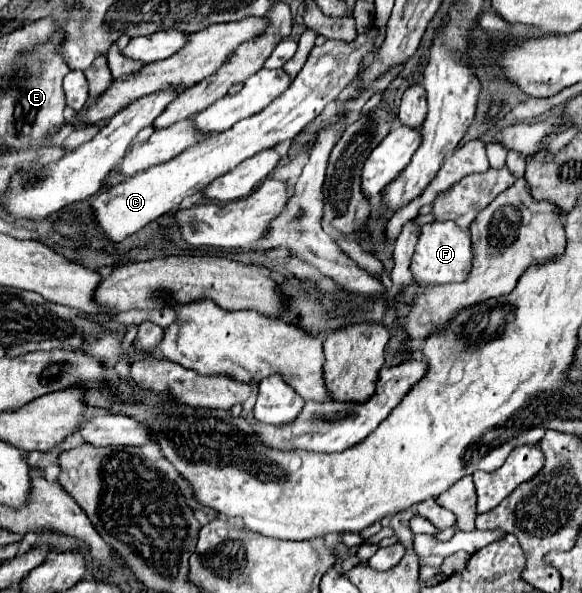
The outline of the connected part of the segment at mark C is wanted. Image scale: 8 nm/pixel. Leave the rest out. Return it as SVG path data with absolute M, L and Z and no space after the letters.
M371 27L367 35L359 35L353 43L325 41L321 47L313 47L297 79L273 103L269 103L269 107L265 107L257 115L241 119L223 133L209 135L201 143L179 153L177 157L161 165L153 165L95 195L89 201L89 207L95 223L99 225L99 231L111 243L121 243L163 213L175 211L185 197L199 193L201 187L207 187L213 179L235 169L241 161L257 155L259 151L271 149L285 139L293 139L325 109L327 103L335 101L355 81L361 61L373 51L373 41L375 31Z

